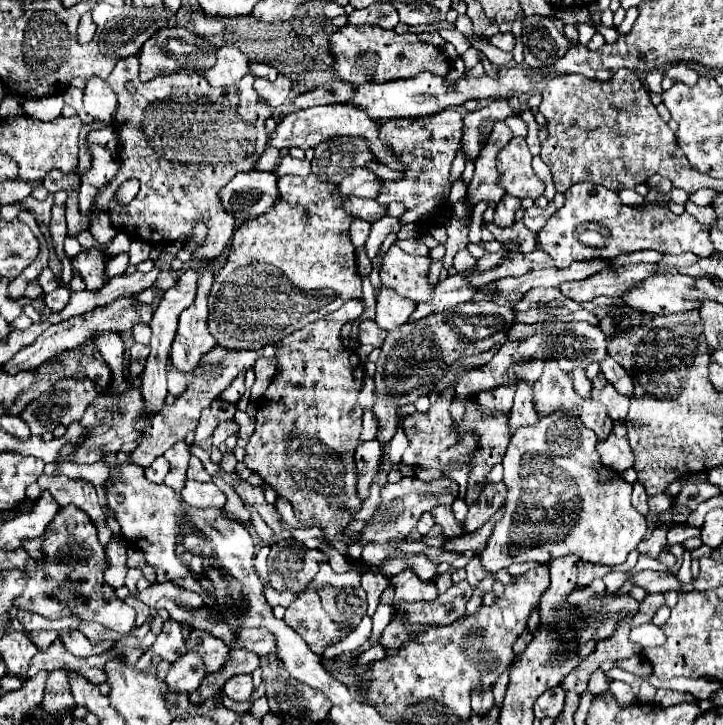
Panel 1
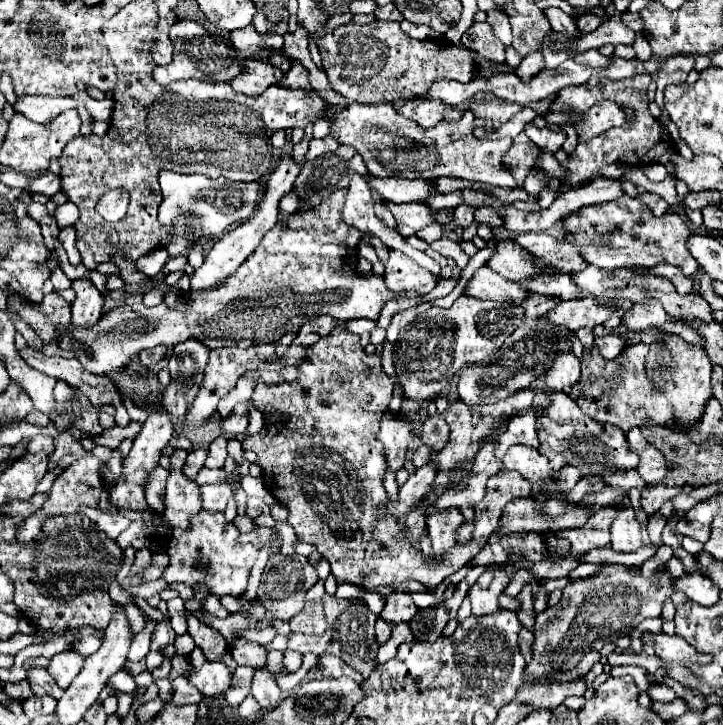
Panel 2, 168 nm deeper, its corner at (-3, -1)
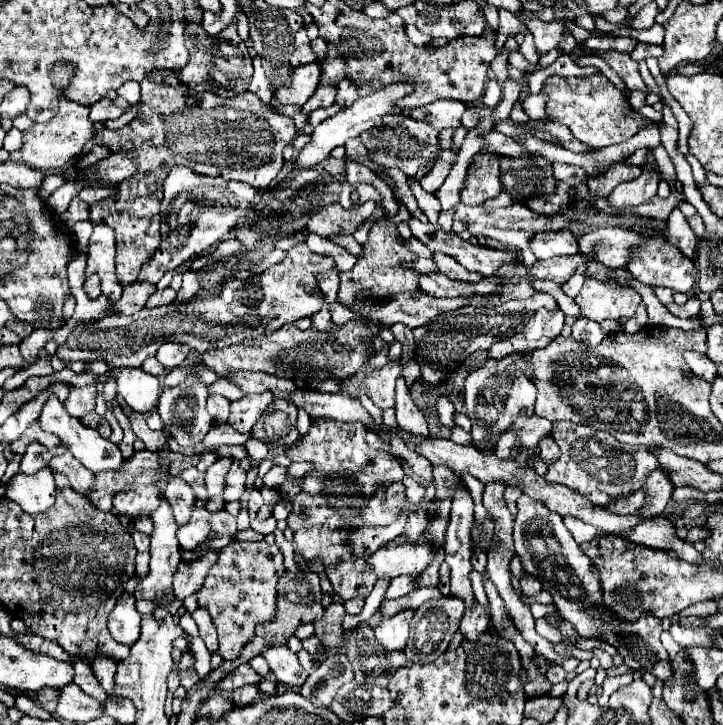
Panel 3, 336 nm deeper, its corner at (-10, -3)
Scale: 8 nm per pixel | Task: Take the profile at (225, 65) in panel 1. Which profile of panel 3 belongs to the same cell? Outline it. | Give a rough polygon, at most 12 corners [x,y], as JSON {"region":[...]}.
{"region":[[317,63],[291,69],[289,81],[273,91],[279,105],[303,105],[315,93]]}

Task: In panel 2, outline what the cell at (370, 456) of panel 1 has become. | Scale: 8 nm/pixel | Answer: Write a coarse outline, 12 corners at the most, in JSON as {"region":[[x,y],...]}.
{"region":[[386,411],[378,439],[388,471],[402,469],[412,435],[408,417]]}

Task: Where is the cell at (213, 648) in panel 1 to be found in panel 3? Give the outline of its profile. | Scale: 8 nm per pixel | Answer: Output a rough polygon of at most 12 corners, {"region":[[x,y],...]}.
{"region":[[283,645],[261,655],[283,685],[301,687],[307,679],[297,655]]}

